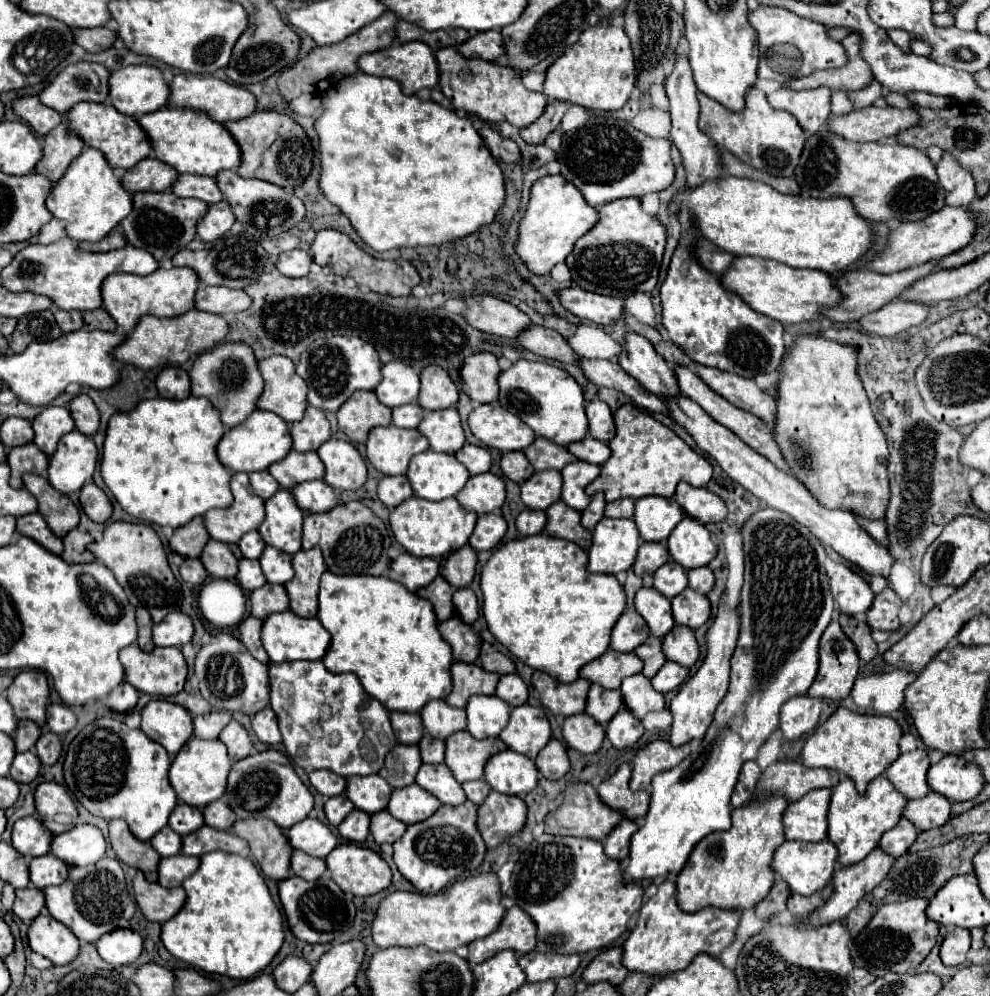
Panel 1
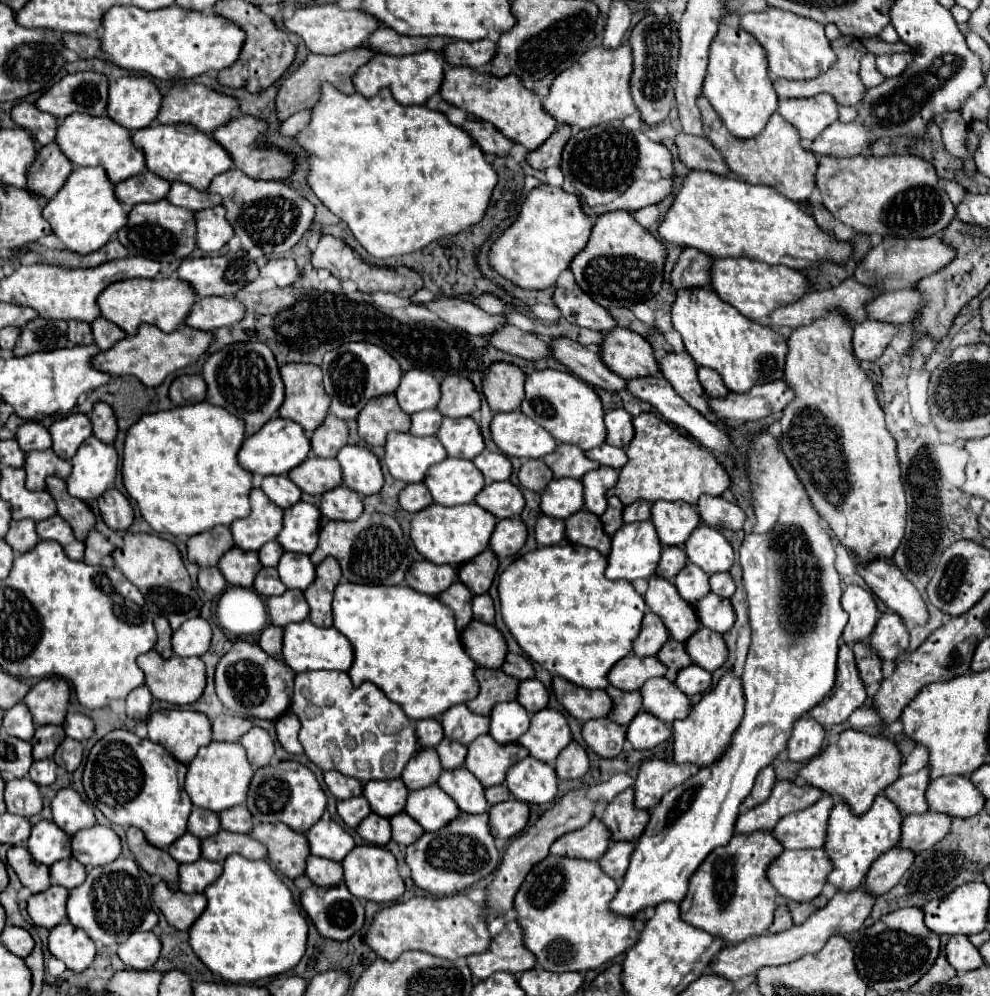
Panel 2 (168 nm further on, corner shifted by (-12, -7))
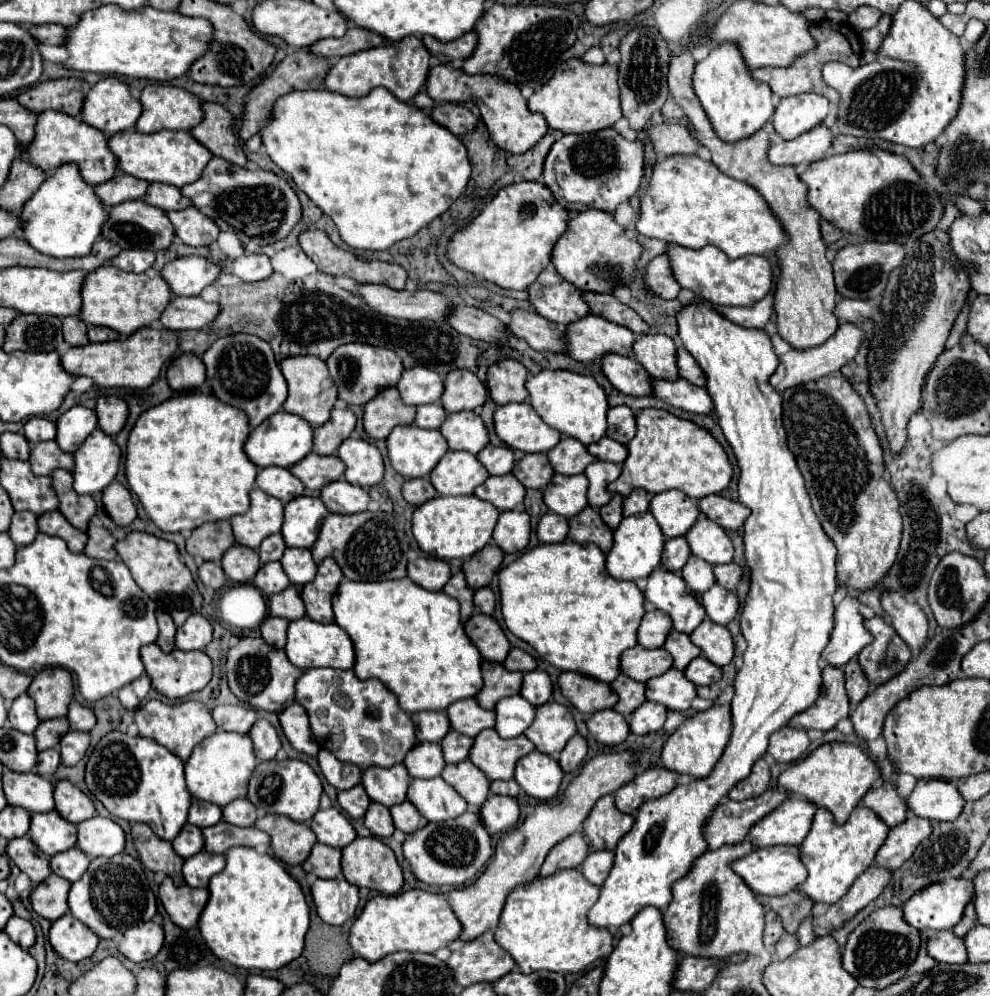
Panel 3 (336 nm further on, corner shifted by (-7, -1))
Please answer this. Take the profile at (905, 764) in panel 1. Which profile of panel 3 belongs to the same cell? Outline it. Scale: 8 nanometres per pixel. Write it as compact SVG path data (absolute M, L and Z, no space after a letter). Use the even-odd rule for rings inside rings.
M883 783L875 789L869 789L861 803L871 809L887 827L895 827L907 819L907 805L899 797L893 783Z

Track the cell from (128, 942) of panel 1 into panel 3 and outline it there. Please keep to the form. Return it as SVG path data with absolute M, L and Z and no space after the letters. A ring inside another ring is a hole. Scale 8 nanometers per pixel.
M147 921L131 927L119 943L119 953L129 961L141 963L153 959L163 947L163 927Z

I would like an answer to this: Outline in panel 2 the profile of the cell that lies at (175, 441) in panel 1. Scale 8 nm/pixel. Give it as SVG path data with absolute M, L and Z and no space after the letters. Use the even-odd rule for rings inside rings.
M206 401L142 415L140 421L134 423L126 433L122 455L124 487L138 503L146 523L158 533L184 533L190 537L216 525L230 525L234 519L246 517L250 513L248 493L252 489L252 475L242 469L236 459L242 441L244 421Z

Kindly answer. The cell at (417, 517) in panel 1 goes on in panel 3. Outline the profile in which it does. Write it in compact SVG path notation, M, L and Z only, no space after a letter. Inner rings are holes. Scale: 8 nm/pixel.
M469 495L469 497L435 497L435 499L423 503L421 507L415 509L415 513L413 513L413 535L419 543L419 547L431 557L467 559L475 551L481 551L491 541L491 533L493 533L493 527L497 523L497 517L499 517L499 511L491 503L477 499L475 495Z

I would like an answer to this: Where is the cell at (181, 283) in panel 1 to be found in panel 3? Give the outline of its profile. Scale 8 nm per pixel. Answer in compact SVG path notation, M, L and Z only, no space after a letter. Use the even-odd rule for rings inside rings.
M105 265L93 273L87 273L81 287L81 299L83 305L79 311L79 319L85 325L109 327L119 335L131 335L135 329L147 327L149 323L155 323L159 319L163 307L167 307L167 299L171 299L171 289L161 277L149 279L145 273L125 273L117 267Z

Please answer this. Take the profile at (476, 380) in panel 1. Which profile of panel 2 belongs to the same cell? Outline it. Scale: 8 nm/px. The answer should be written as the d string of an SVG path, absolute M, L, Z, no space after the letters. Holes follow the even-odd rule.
M492 363L482 379L482 393L494 413L516 411L524 399L526 375L510 363Z

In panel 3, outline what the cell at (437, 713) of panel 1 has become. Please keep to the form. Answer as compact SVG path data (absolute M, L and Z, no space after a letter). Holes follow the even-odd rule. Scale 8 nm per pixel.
M465 699L447 707L451 727L455 731L483 731L495 727L495 711L479 707L475 699Z

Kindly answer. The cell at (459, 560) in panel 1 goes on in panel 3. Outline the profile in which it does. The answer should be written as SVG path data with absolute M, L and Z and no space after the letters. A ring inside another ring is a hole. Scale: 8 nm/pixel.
M489 543L487 547L483 547L483 551L475 553L463 563L463 573L465 573L467 583L473 589L489 585L501 561L503 561L503 551L495 543Z

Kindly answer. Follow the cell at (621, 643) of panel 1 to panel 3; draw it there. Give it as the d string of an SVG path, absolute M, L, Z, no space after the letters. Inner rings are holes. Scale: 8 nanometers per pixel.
M653 609L645 613L641 627L639 627L639 643L647 649L657 649L663 647L669 631L673 629L673 621L667 613Z

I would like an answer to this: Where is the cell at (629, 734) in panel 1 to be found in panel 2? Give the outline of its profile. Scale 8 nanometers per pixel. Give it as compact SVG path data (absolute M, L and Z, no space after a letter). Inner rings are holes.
M640 711L626 729L626 739L634 749L652 749L670 737L666 723L658 721L650 713Z

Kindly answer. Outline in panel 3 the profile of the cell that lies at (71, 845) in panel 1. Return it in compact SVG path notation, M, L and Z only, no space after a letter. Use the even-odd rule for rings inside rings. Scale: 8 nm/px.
M91 817L79 825L77 847L85 851L91 859L95 857L113 857L125 849L123 829L109 817Z

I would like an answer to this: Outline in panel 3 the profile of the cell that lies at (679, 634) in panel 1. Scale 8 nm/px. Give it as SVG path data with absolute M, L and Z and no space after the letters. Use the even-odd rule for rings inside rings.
M705 619L693 633L691 641L703 651L703 657L707 657L711 663L723 667L729 665L733 659L733 637L727 627L719 623L711 623L711 619Z

